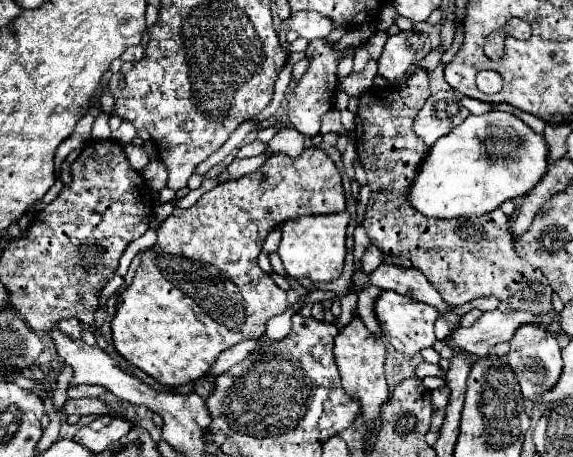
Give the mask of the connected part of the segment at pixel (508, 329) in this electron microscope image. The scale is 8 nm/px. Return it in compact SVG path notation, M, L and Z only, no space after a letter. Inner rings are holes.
M491 310L469 328L457 328L451 340L445 340L447 346L479 346L479 356L487 356L491 348L499 342L509 342L515 330L523 324L541 324L541 318L535 314L519 310Z

